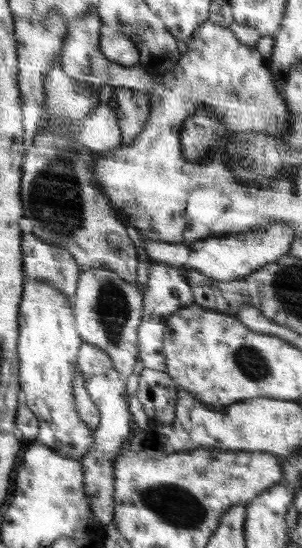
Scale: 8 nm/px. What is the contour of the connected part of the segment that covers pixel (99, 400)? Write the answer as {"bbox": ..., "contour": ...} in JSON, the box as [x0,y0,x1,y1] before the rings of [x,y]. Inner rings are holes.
{"bbox":[78,343,132,529],"contour":[[[83,343],[79,349],[78,366],[81,374],[84,375],[84,389],[90,395],[90,399],[96,404],[99,411],[99,424],[93,432],[95,437],[95,445],[88,449],[88,454],[82,460],[83,467],[83,488],[87,492],[87,496],[91,497],[91,512],[95,520],[99,523],[100,527],[104,529],[108,524],[113,521],[115,515],[115,472],[116,464],[114,461],[118,459],[120,447],[125,445],[124,439],[130,435],[132,429],[132,415],[128,411],[128,395],[126,395],[126,385],[120,379],[118,370],[115,369],[112,359],[108,358],[108,354],[100,347],[88,343]]]}

